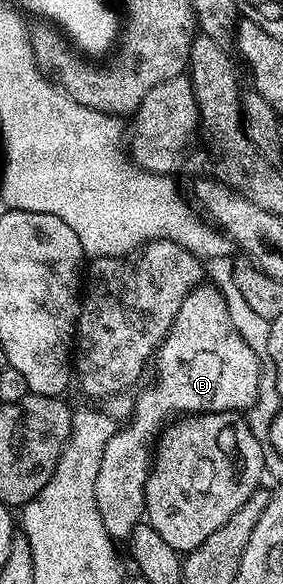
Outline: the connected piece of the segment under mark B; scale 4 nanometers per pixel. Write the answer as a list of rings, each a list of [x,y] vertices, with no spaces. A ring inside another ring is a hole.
[[[195,288],[186,298],[186,302],[182,302],[171,330],[155,353],[155,364],[156,384],[150,385],[141,394],[140,401],[132,412],[132,424],[126,425],[125,428],[124,425],[117,427],[110,442],[106,442],[106,450],[102,453],[102,466],[98,466],[98,482],[94,486],[98,514],[102,514],[102,526],[106,526],[106,530],[116,542],[127,541],[144,516],[144,487],[152,470],[153,445],[165,425],[173,418],[197,412],[243,413],[255,404],[260,389],[261,355],[245,342],[240,328],[232,325],[232,312],[228,309],[223,294],[216,288]]]

